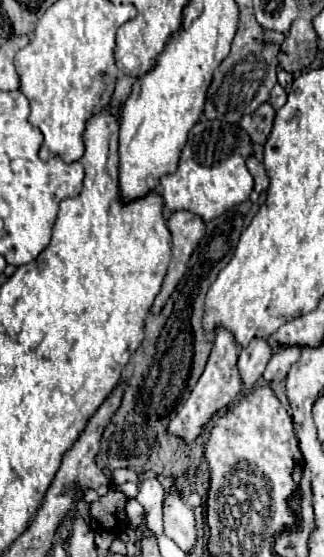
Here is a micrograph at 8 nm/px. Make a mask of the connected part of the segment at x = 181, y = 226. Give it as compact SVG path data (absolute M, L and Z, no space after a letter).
M174 212L170 214L170 218L166 220L166 226L172 234L172 260L162 284L162 290L158 292L154 304L152 304L152 314L158 314L164 306L164 302L170 298L172 290L176 288L176 284L180 282L180 278L186 272L188 260L192 250L198 246L202 234L204 234L204 222L192 214L192 212Z

